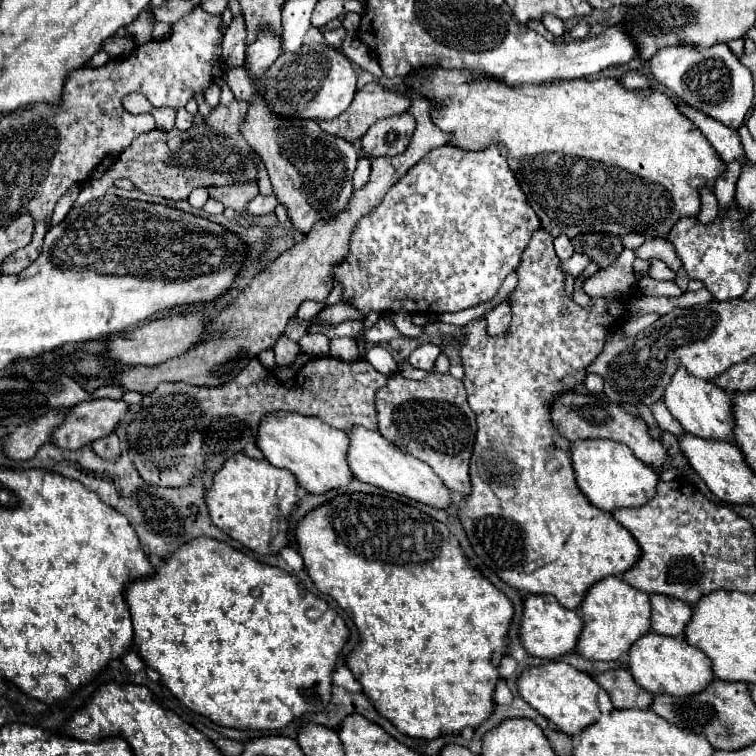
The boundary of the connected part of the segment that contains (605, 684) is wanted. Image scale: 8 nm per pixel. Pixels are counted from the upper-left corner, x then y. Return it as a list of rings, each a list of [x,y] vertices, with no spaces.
[[[609,669],[593,679],[609,693],[617,709],[647,709],[653,701],[653,695],[639,687],[627,669]]]

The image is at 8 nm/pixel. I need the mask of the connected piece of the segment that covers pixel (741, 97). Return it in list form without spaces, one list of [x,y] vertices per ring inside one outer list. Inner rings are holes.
[[[725,43],[713,47],[675,45],[663,47],[649,59],[649,75],[677,93],[691,107],[737,129],[753,105],[753,77]]]

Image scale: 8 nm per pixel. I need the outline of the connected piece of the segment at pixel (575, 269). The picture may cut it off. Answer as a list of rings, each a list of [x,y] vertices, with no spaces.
[[[573,253],[573,257],[563,265],[573,277],[577,277],[589,263],[589,257],[587,255],[581,255],[581,253]]]

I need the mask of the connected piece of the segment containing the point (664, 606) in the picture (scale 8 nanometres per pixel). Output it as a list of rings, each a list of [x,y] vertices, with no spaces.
[[[651,595],[651,631],[661,635],[681,635],[689,617],[691,607],[685,601],[667,595]]]

